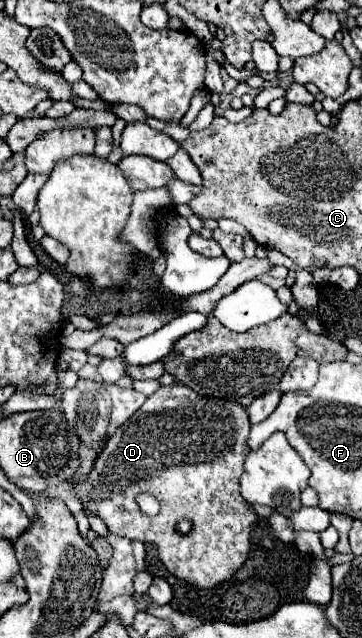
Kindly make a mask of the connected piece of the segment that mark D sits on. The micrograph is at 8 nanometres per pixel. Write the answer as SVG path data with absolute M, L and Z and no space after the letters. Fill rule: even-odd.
M181 383L161 387L115 431L97 455L91 473L73 485L73 493L81 499L83 509L97 515L113 535L157 545L159 557L171 575L187 581L187 585L195 589L215 589L247 559L249 531L257 521L255 513L239 493L239 477L243 475L243 461L247 455L245 449L249 449L249 427L251 423L245 407L233 401L201 397ZM139 493L151 493L157 497L161 505L159 515L149 517L139 509L135 501ZM177 519L187 519L193 529L187 535L179 535L175 531Z

